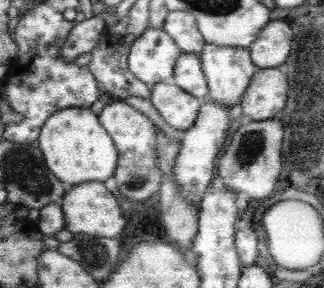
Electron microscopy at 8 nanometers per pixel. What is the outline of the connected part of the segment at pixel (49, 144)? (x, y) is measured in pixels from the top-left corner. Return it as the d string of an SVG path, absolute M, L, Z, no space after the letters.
M71 107L53 113L43 123L37 140L47 169L68 186L87 181L105 183L117 169L119 156L116 146L91 109Z

